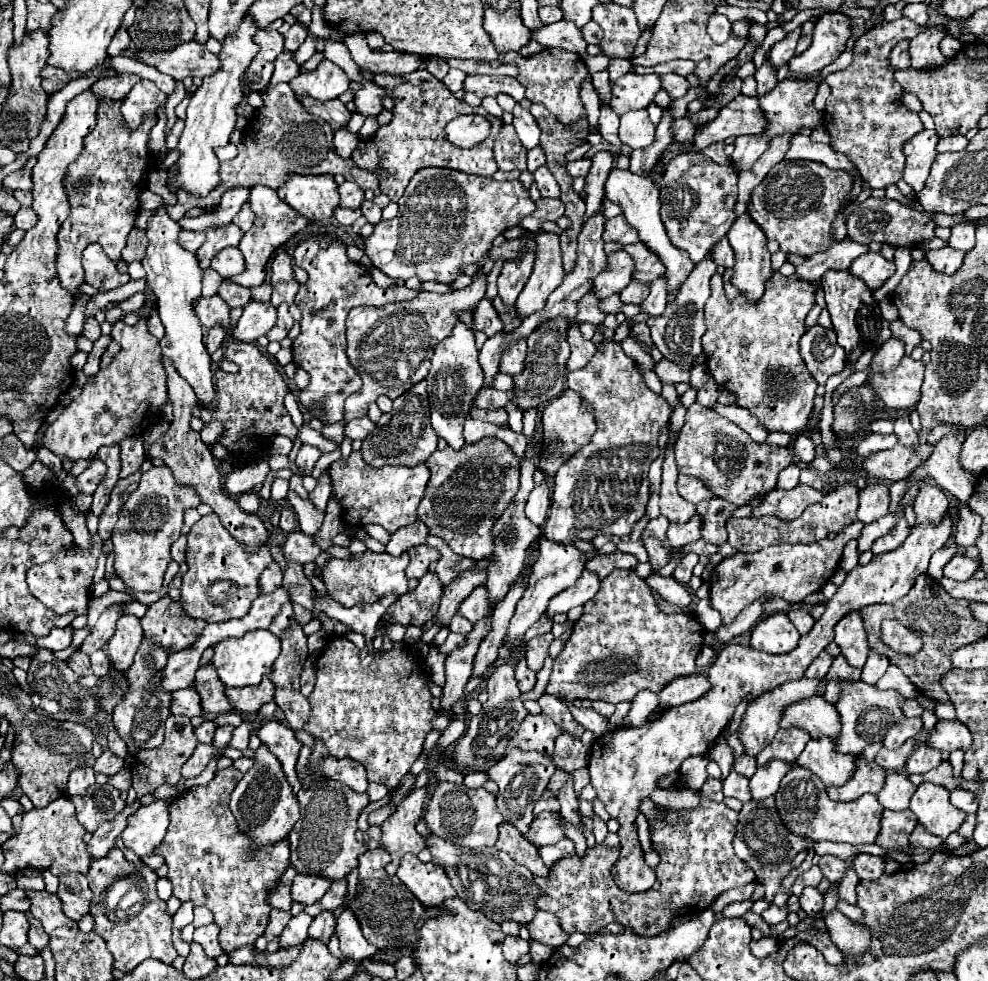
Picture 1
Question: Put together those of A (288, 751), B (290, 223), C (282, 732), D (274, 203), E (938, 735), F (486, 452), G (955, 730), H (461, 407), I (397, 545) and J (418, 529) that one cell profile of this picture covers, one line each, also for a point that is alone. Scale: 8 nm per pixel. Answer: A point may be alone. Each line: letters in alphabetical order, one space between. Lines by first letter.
A C
B D
E G
F
H
I J

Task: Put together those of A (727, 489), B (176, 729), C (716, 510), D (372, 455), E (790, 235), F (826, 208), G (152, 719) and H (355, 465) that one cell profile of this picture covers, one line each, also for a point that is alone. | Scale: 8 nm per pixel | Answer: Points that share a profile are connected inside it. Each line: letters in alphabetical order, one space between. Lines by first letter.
A
B
C
D
E F
G
H

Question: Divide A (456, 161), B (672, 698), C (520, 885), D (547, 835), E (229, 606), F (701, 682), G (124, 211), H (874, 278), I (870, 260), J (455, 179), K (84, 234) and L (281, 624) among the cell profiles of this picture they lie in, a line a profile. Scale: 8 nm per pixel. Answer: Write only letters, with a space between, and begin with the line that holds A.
A
B F
C
D
E
G K
H I
J
L

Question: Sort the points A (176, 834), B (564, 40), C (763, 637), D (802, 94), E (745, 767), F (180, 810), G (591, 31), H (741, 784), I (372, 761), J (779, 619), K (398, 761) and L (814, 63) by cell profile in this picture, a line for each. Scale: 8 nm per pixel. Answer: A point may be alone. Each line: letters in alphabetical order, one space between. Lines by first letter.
A F
B
C J
D
E
G
H
I K
L

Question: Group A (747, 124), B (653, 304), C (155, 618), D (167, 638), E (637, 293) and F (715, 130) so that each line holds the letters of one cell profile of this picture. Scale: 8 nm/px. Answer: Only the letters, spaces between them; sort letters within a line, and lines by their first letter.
A F
B
C D
E

